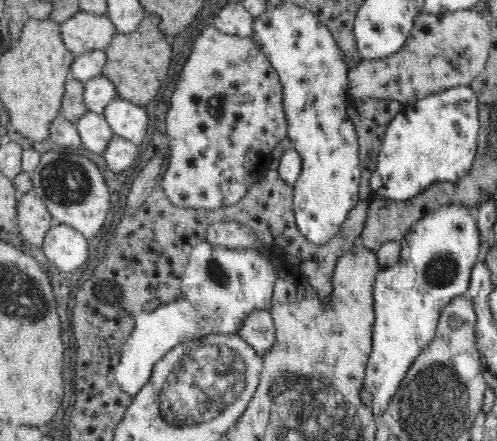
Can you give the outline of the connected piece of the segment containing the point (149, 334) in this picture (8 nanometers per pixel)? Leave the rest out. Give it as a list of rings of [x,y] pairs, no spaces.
[[[206,241],[196,243],[189,254],[184,275],[184,296],[170,306],[156,307],[135,318],[134,329],[123,346],[119,365],[114,371],[118,388],[130,396],[138,394],[142,386],[150,381],[154,364],[174,346],[182,344],[184,336],[194,338],[208,334],[237,334],[248,311],[256,307],[270,311],[275,281],[275,270],[262,252],[225,249]]]

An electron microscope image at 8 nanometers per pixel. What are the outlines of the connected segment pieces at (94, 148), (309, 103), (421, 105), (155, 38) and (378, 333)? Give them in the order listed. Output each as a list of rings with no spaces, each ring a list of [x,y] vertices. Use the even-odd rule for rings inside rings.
[[[89,110],[75,124],[82,139],[82,146],[90,152],[104,154],[108,142],[114,135],[110,125],[106,122],[106,117]]]
[[[297,5],[268,6],[262,15],[253,18],[251,39],[276,69],[282,86],[282,110],[287,124],[287,136],[302,157],[300,178],[293,184],[293,213],[300,234],[314,245],[328,244],[341,229],[346,217],[360,200],[360,146],[354,123],[348,119],[349,82],[344,51],[337,45],[329,27],[318,16]]]
[[[458,86],[404,105],[387,126],[376,170],[369,178],[373,195],[408,201],[440,183],[456,183],[470,170],[478,146],[479,100],[471,86]]]
[[[153,13],[145,15],[129,33],[115,32],[105,50],[103,75],[114,83],[118,97],[141,107],[146,107],[157,95],[172,54],[171,46],[159,30],[160,21],[160,17]]]
[[[462,205],[436,207],[436,210],[420,217],[400,242],[402,262],[392,268],[381,268],[373,284],[375,320],[364,385],[368,385],[372,393],[370,407],[375,417],[383,414],[414,359],[434,340],[441,310],[458,296],[466,294],[472,268],[478,262],[478,253],[481,252],[475,213],[462,208]]]

